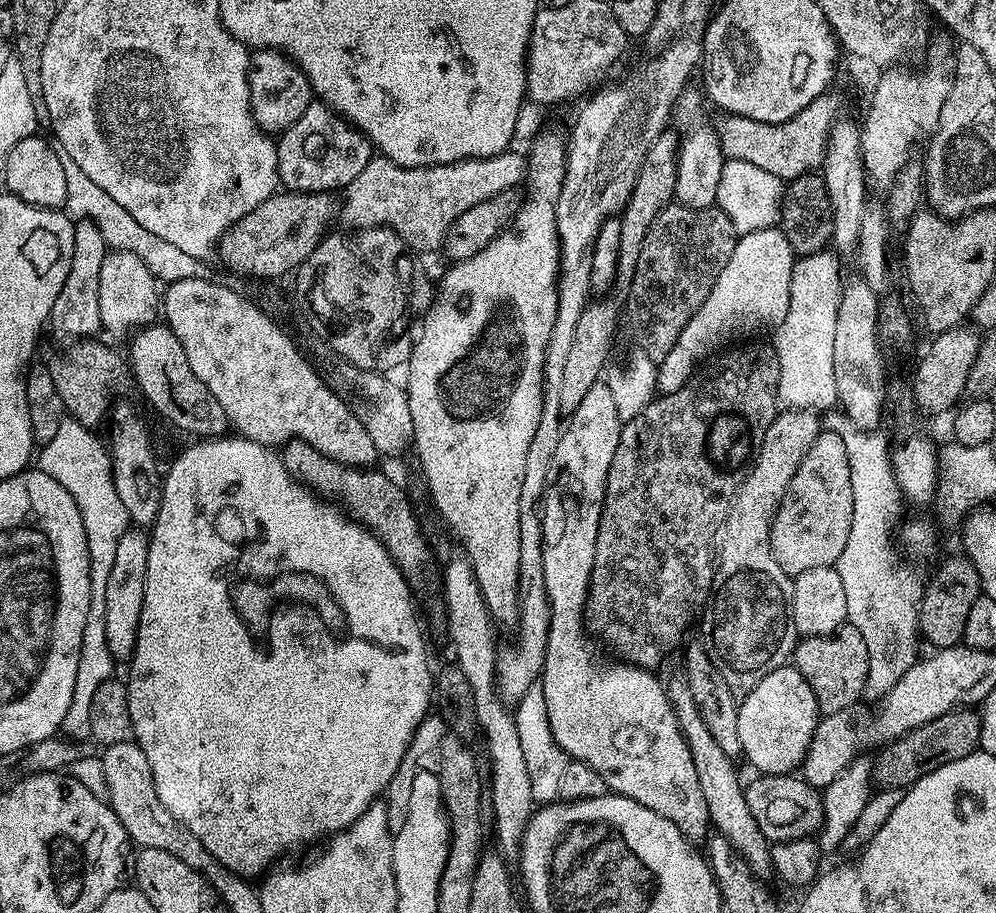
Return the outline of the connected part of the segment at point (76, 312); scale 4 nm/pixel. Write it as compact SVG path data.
M76 220L74 224L74 258L70 258L70 274L62 282L62 290L54 302L50 317L50 332L64 346L71 346L78 340L95 337L101 331L98 314L98 278L102 274L102 262L109 254L108 244L102 238L102 230L92 220Z

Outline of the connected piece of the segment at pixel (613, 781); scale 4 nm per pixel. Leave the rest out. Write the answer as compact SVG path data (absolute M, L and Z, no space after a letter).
M607 383L595 384L590 386L586 398L578 402L578 410L574 410L563 425L558 450L554 450L550 473L554 487L543 505L540 521L542 578L552 617L548 627L544 669L540 672L538 683L545 695L546 718L553 732L553 741L565 757L580 760L595 770L603 778L609 793L625 796L646 806L646 810L654 810L654 814L662 814L662 818L674 822L674 826L678 826L678 830L689 841L703 841L710 832L706 798L702 798L702 786L698 786L698 774L694 774L694 762L690 758L688 744L680 732L665 687L652 677L655 675L649 669L623 662L607 664L599 660L595 650L588 645L589 637L582 619L588 597L588 582L594 566L604 486L608 483L608 467L620 445L621 427L622 421Z

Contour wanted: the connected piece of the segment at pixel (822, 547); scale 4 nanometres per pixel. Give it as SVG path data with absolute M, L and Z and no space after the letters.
M821 431L776 507L770 530L774 562L790 578L806 570L833 567L846 547L846 538L850 538L853 514L854 490L850 490L850 458L846 458L846 446L838 434Z

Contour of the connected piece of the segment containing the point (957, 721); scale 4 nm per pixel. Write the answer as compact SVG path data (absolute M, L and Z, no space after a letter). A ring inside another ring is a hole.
M968 706L955 708L881 748L884 749L880 757L874 760L875 783L884 788L907 789L924 773L938 770L946 762L966 758L966 754L980 748L980 713Z

